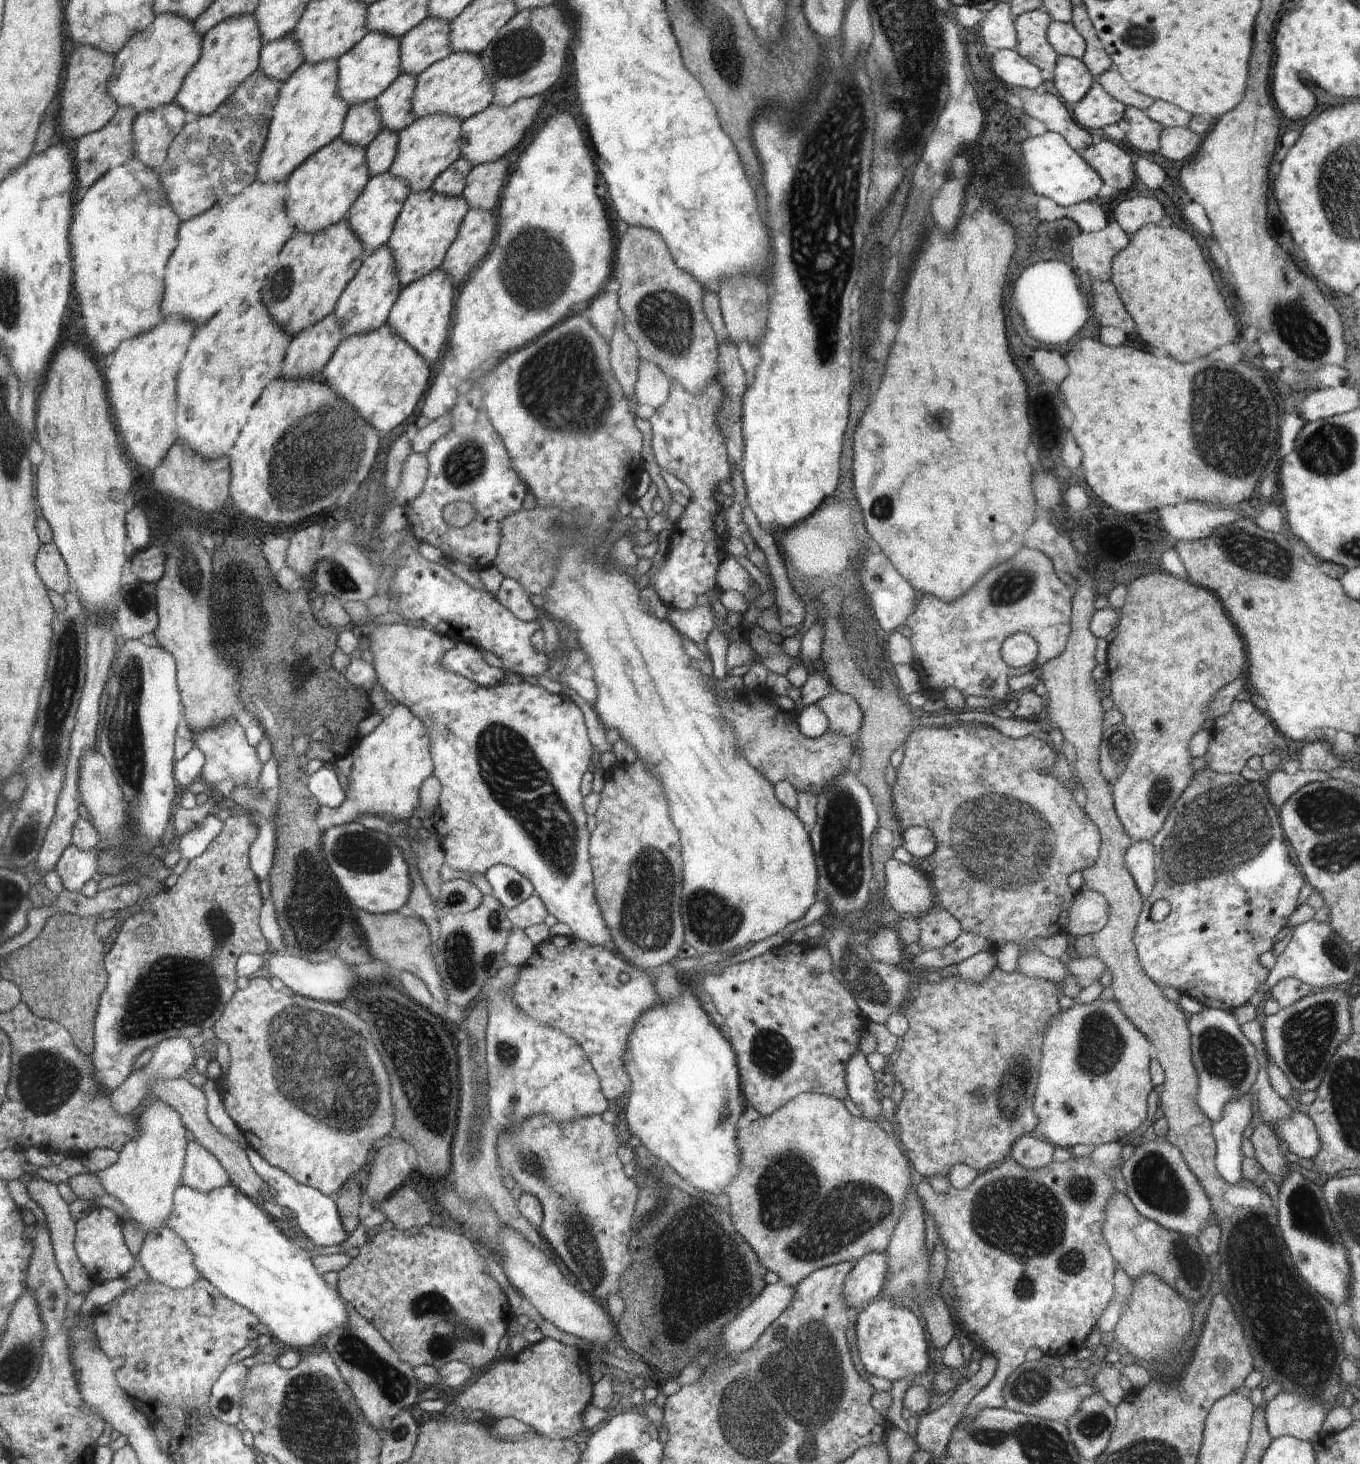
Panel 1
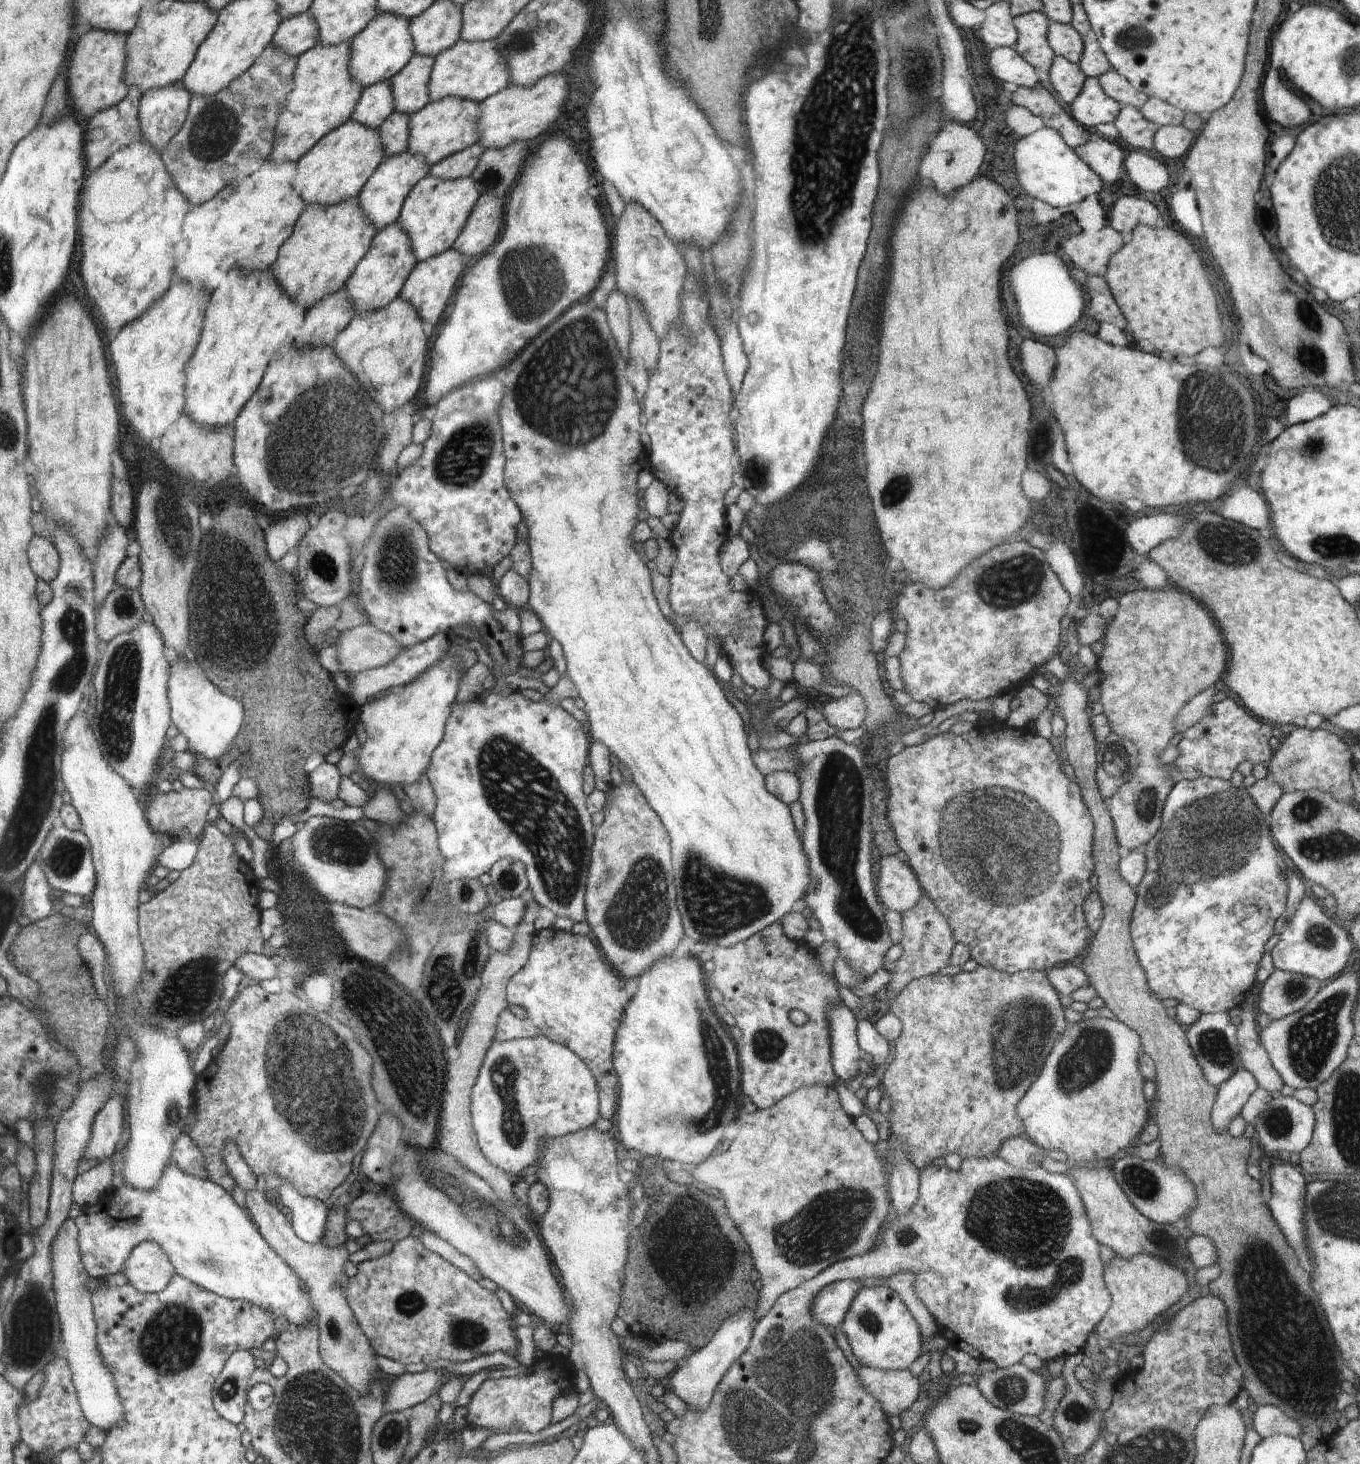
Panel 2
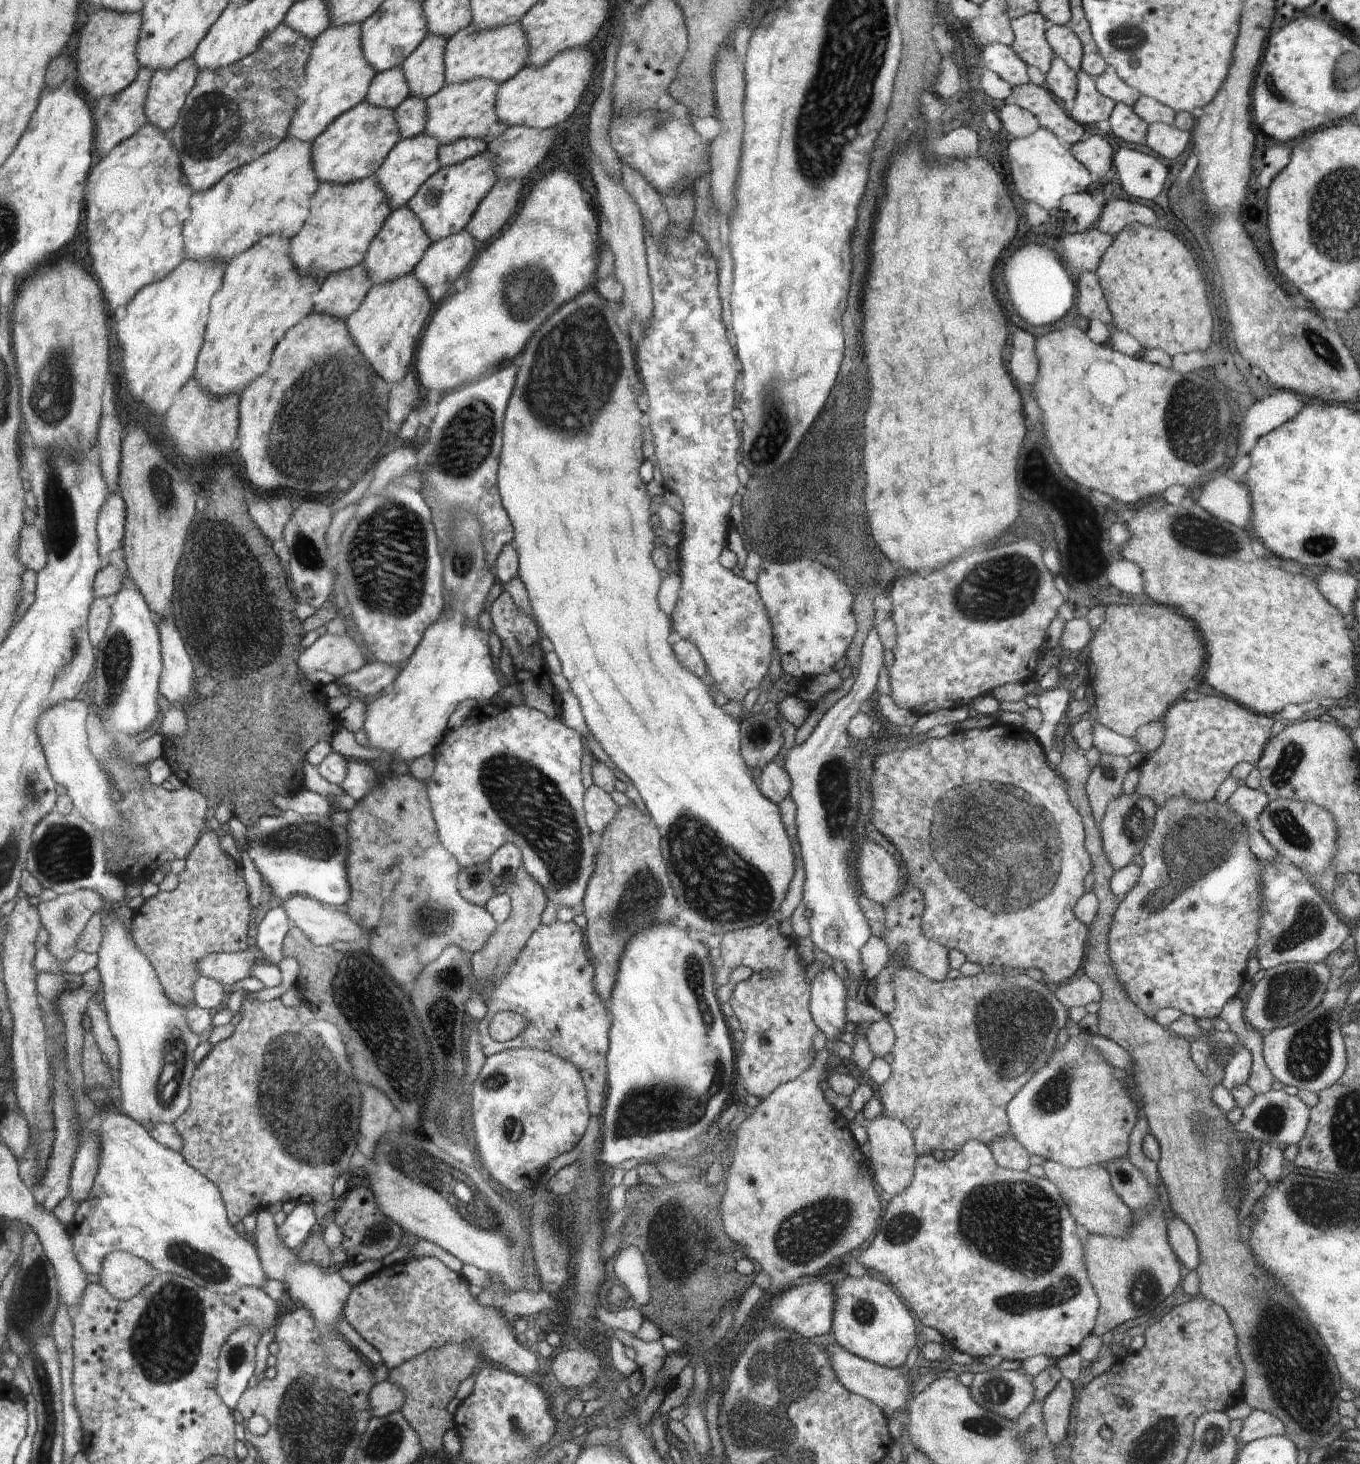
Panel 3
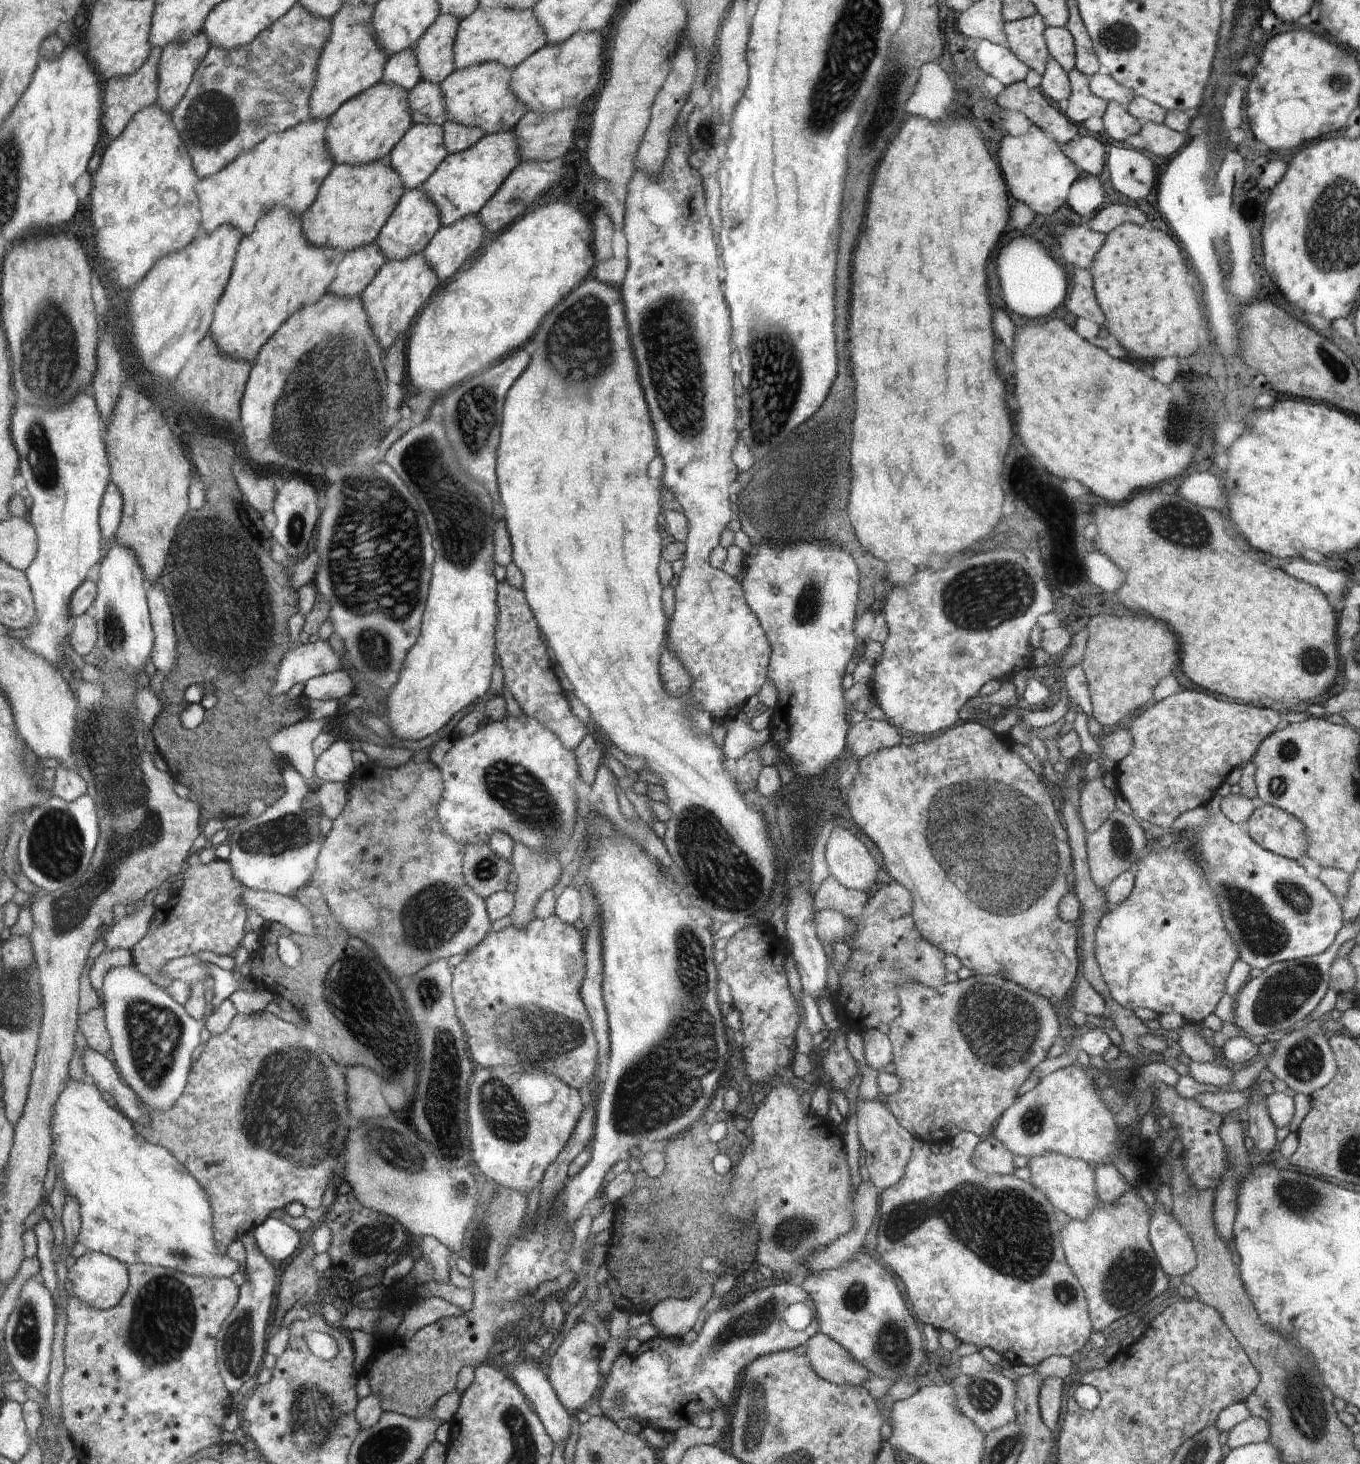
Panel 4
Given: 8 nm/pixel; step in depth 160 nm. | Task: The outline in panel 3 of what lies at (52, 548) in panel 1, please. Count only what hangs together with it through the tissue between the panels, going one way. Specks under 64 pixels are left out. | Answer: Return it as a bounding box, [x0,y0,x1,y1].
[16,524,49,574]

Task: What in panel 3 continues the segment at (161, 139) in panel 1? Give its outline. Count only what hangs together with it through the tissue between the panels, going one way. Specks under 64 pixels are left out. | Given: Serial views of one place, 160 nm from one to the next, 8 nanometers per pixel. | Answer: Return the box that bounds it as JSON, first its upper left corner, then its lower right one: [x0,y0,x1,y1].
[148,57,199,133]

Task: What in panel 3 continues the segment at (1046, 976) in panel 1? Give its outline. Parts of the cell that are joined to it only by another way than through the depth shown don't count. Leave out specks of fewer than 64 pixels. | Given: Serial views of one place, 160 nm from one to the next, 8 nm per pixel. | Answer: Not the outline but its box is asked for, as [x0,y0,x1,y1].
[1053,976,1101,1010]

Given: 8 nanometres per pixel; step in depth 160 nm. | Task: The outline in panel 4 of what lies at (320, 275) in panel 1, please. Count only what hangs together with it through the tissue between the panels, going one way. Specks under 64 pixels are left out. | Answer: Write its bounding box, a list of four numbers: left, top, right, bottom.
[301,160,405,252]

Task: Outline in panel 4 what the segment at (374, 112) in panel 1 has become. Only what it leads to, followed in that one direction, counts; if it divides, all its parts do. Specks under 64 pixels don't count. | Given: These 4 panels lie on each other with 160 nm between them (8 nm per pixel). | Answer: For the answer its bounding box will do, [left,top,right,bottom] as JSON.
[382,49,421,91]

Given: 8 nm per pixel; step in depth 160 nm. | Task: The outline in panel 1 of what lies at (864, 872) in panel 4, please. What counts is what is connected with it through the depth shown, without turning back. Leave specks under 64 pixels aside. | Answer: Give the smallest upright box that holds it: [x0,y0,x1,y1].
[885,857,939,918]

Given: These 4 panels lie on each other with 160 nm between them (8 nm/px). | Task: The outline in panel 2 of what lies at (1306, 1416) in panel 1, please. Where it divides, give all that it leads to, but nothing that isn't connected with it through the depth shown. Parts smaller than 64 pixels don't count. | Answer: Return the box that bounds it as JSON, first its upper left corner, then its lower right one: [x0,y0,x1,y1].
[1251,1405,1301,1439]

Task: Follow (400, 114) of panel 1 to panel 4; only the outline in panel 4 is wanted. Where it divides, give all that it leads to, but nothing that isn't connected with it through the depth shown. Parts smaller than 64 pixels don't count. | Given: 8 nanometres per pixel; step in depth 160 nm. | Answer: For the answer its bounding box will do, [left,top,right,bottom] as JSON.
[412,15,460,84]

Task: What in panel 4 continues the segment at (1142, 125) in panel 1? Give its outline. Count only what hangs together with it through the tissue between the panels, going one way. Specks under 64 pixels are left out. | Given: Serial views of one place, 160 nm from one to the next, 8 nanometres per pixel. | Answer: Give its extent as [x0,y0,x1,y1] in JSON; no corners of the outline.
[1102,101,1143,140]

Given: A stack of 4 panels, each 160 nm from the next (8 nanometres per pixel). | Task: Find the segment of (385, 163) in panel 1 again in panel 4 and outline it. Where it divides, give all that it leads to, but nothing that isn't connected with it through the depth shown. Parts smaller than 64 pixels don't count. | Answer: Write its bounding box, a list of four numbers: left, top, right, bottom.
[408,80,447,125]

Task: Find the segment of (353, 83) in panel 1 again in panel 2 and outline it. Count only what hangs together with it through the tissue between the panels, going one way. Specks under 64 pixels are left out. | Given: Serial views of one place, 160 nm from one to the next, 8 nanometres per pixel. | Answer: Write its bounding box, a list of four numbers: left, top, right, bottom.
[351,13,416,86]

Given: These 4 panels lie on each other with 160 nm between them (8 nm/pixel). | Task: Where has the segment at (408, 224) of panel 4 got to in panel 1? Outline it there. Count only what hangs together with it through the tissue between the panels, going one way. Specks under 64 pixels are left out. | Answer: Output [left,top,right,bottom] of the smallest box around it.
[334,244,401,339]

